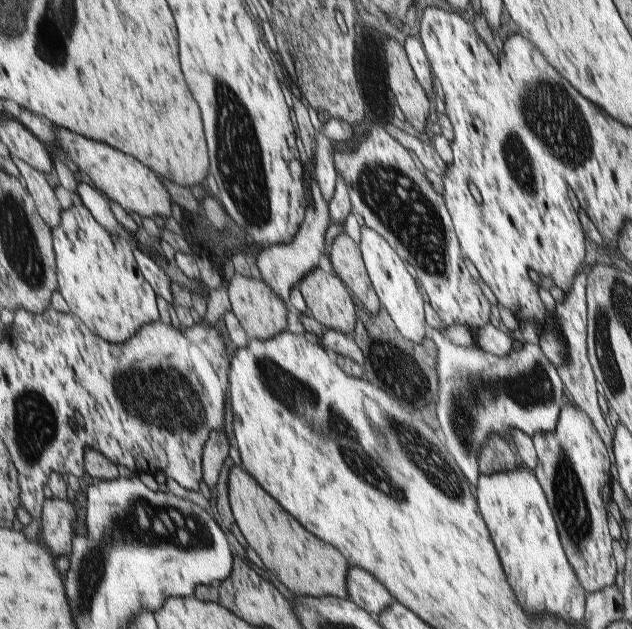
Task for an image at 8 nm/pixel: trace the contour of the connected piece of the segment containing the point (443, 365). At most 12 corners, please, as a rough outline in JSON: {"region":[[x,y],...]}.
{"region":[[430,329],[436,414],[476,485],[497,435],[553,432],[558,368]]}

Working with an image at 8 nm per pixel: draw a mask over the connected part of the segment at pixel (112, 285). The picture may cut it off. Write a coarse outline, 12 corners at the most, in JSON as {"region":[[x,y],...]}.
{"region":[[84,202],[54,229],[59,291],[126,343],[162,320],[136,247]]}

